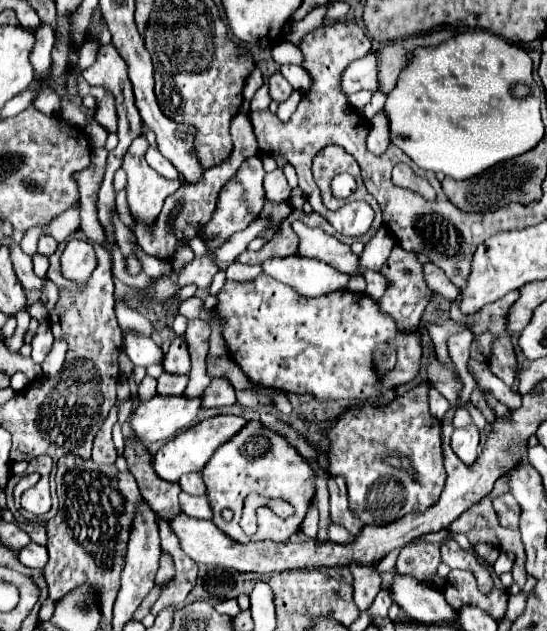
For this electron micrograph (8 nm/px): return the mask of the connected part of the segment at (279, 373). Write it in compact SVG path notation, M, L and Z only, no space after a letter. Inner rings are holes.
M262 273L252 283L226 281L216 309L224 319L230 357L254 383L296 395L310 393L320 403L340 399L376 403L386 391L416 379L422 365L420 331L400 329L364 293L332 291L304 299ZM380 343L394 345L398 353L396 367L382 377L374 363L374 349Z

